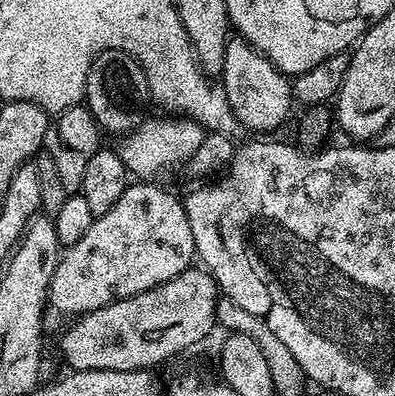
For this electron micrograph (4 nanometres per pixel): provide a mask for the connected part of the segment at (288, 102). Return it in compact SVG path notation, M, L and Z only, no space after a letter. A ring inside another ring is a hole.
M238 35L232 36L227 42L221 84L240 126L244 130L252 129L255 135L274 134L271 132L286 119L287 112L293 106L293 85L287 74Z

